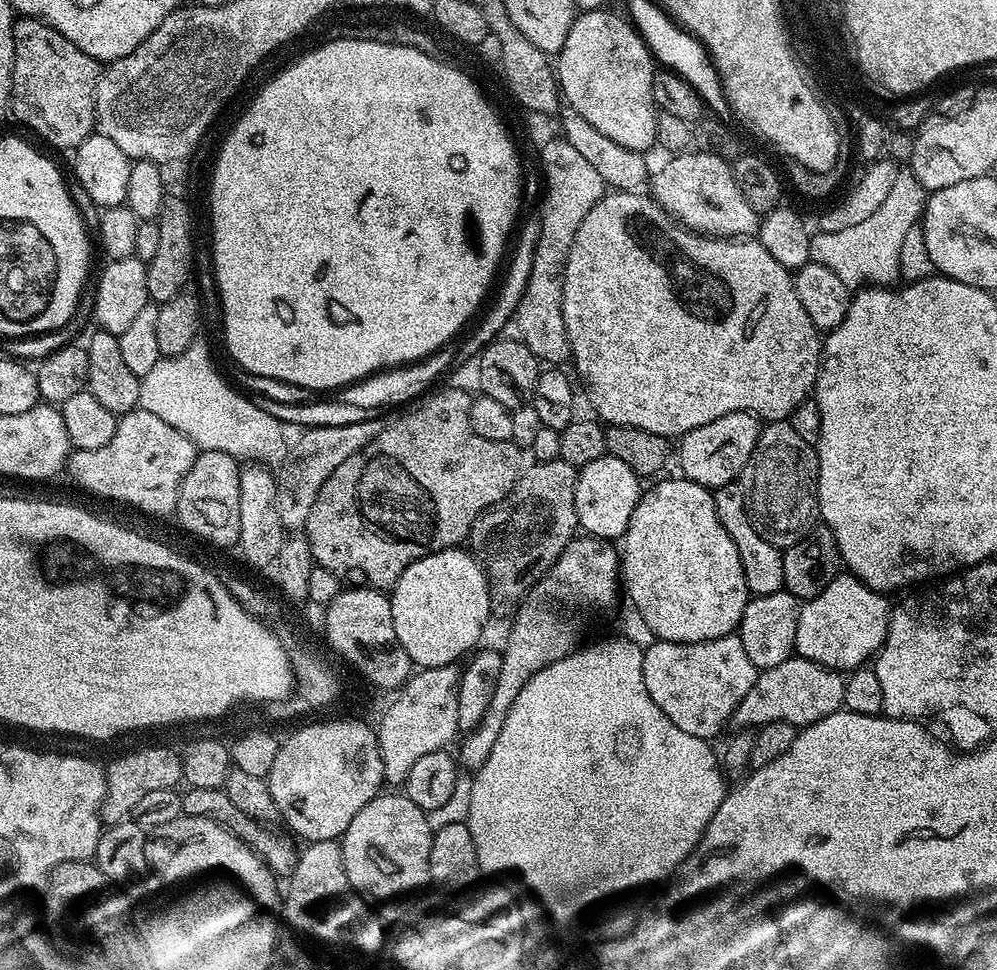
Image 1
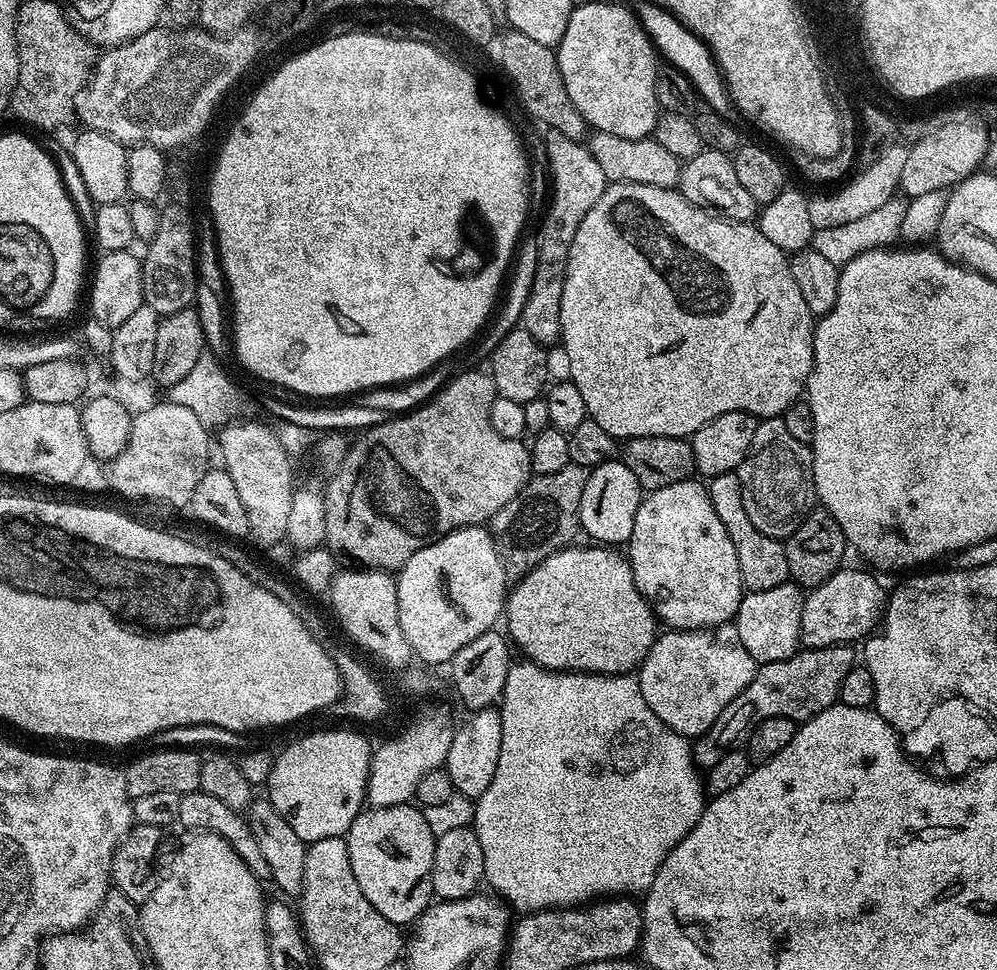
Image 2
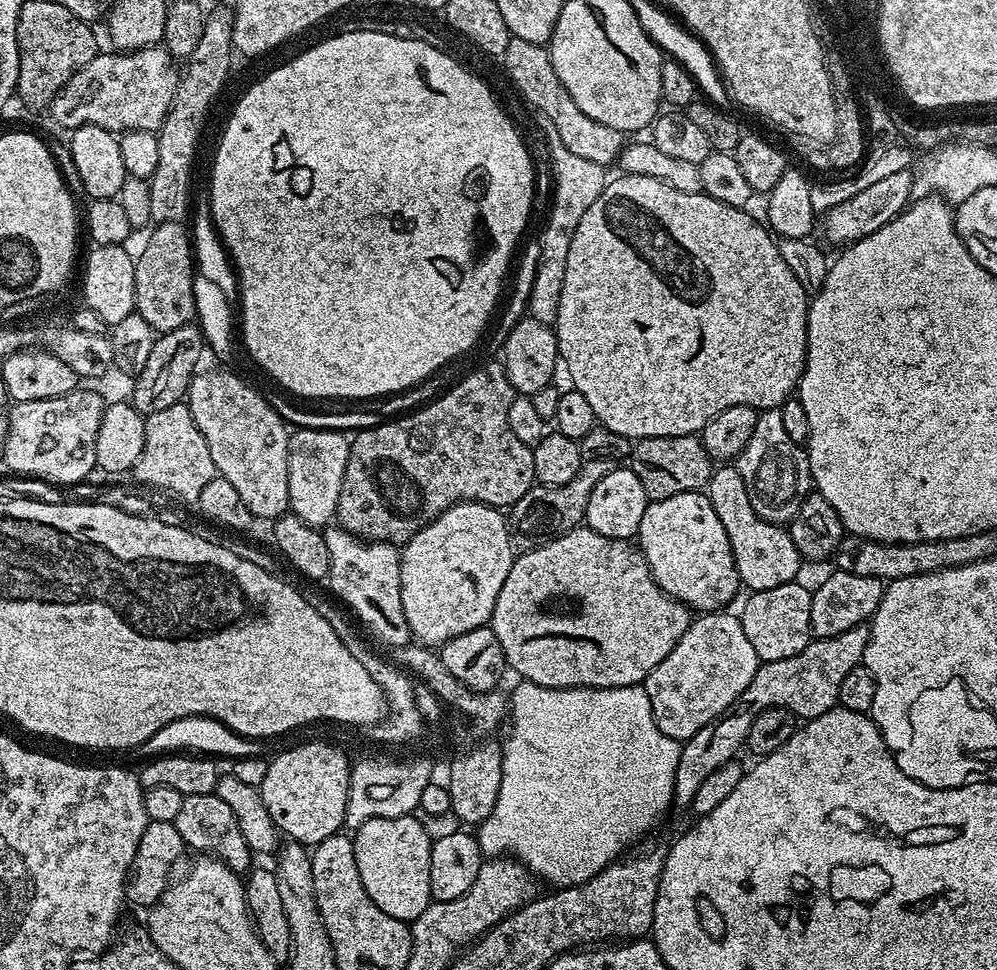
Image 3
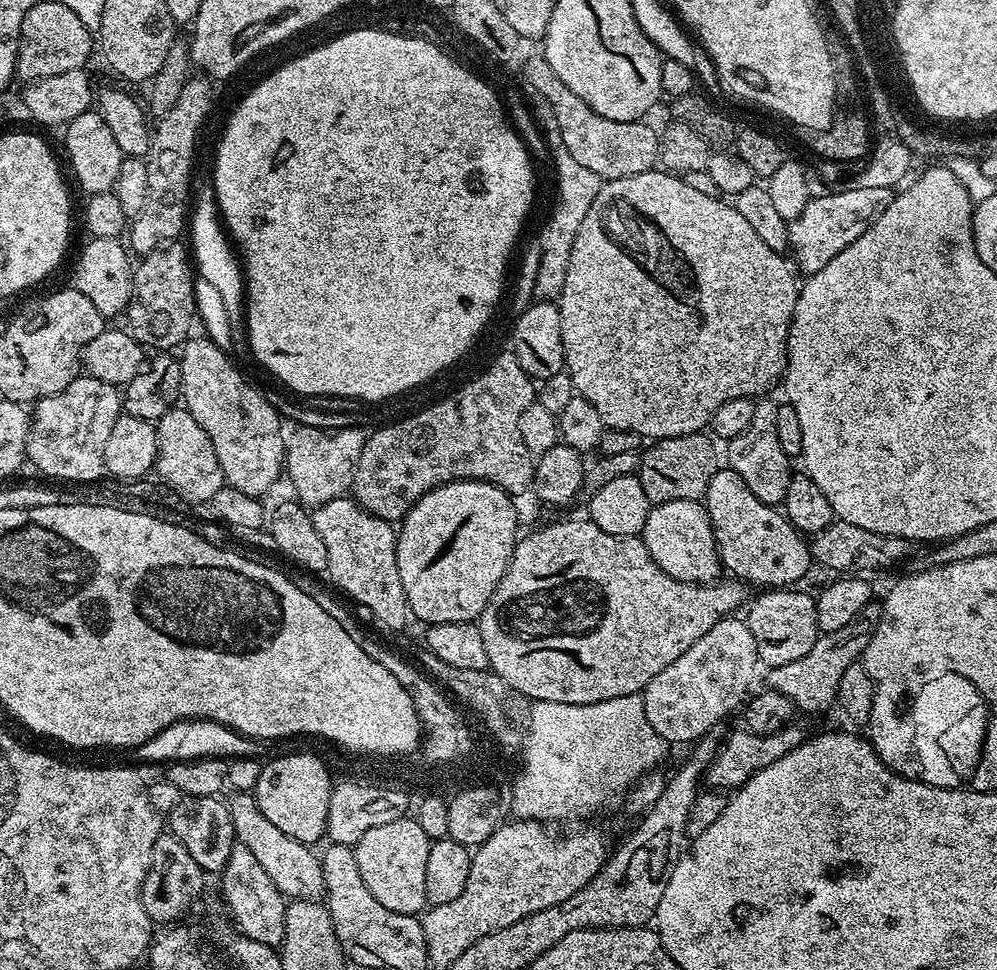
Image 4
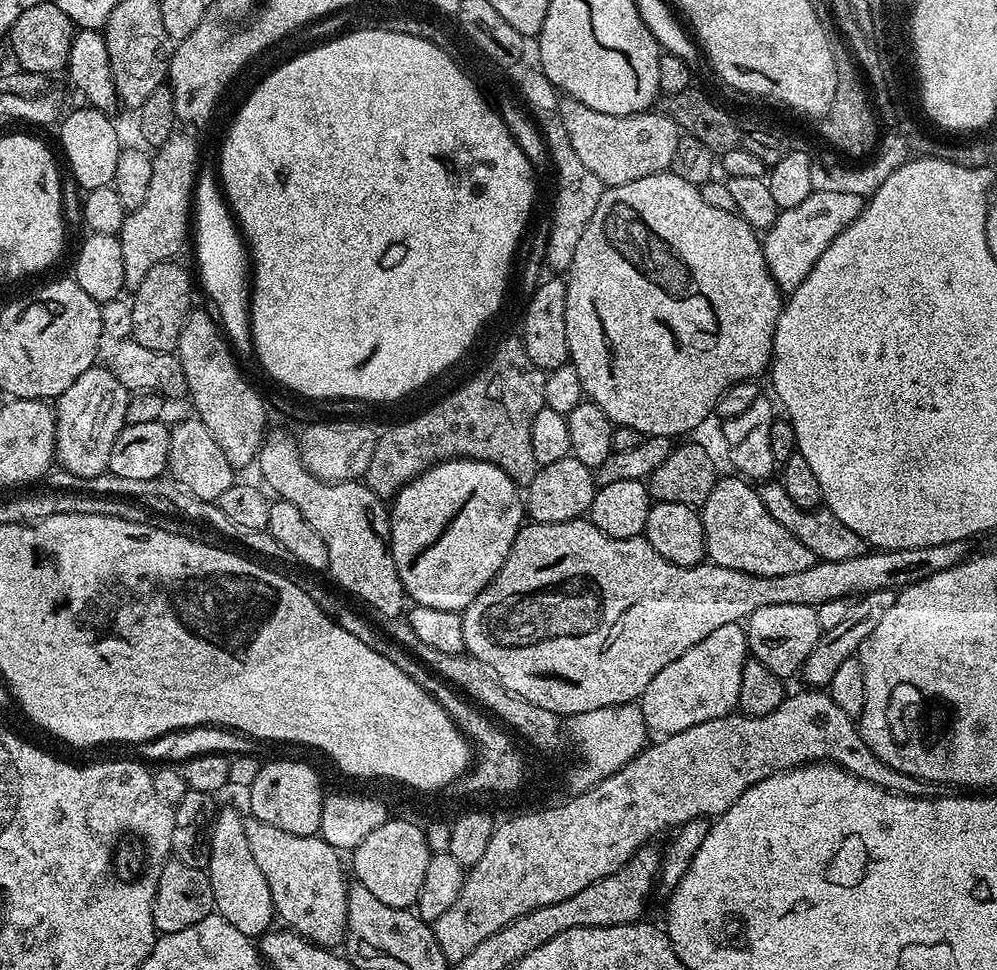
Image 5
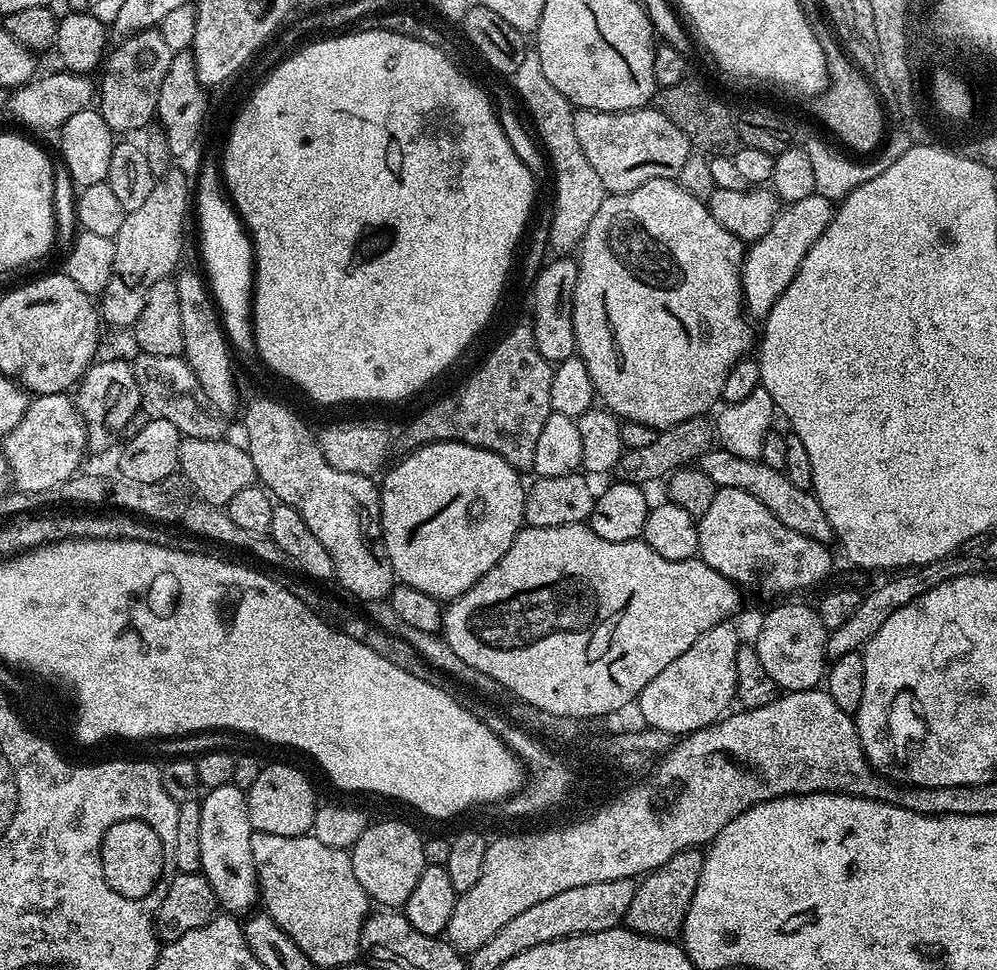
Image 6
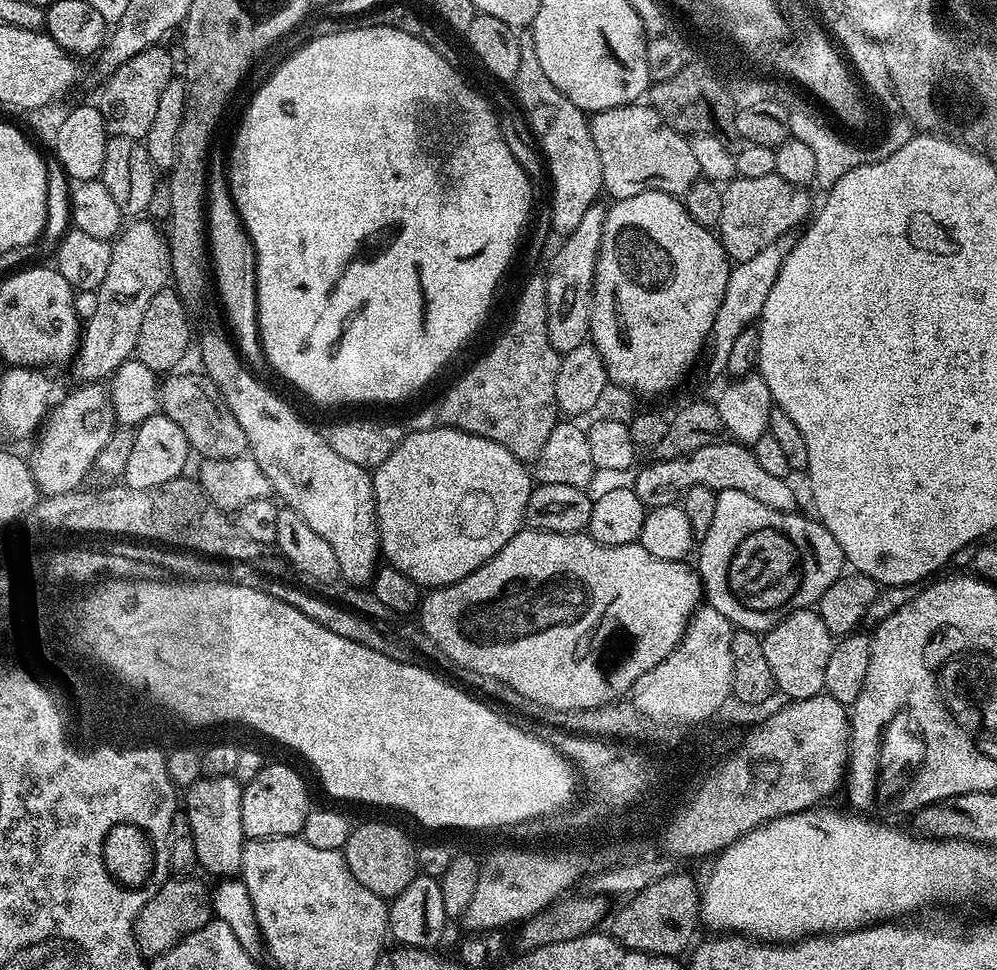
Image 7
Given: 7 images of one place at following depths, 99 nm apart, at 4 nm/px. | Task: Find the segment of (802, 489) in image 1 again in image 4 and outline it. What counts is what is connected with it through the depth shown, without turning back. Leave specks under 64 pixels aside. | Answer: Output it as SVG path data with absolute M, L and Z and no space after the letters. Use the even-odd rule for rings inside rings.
M760 398L756 400L756 409L754 418L750 418L750 426L742 430L735 440L727 441L728 460L727 467L732 468L750 486L750 491L756 495L761 502L773 506L783 505L786 498L786 488L790 486L794 469L793 461L782 450L782 445L778 442L778 433L774 423L774 414L776 413L777 401L772 398Z

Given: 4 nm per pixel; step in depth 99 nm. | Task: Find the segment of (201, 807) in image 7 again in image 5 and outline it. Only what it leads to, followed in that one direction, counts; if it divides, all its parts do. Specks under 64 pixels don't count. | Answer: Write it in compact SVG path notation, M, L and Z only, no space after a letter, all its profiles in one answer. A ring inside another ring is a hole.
M221 807L216 813L216 821L212 827L212 837L208 843L208 867L206 869L210 878L210 890L214 894L215 915L226 918L230 926L242 930L242 934L259 938L273 927L272 920L276 916L276 907L270 898L270 886L262 870L258 870L258 862L254 862L254 854L250 854L250 842L246 838L245 817L240 816L236 808Z

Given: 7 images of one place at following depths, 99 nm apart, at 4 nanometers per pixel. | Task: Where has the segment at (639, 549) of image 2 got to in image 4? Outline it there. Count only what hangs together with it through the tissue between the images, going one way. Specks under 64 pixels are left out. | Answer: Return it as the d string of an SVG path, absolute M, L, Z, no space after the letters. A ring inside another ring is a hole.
M679 500L649 507L642 533L650 558L678 582L710 584L721 575L722 565L708 510L699 500Z

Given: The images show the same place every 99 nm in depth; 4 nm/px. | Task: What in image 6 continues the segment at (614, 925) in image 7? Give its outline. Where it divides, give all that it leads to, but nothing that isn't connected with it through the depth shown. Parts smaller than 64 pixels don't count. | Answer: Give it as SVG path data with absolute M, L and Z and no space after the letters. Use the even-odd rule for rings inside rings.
M687 848L676 852L670 862L647 873L636 884L636 893L634 898L630 898L630 910L626 910L624 924L643 936L675 941L684 924L686 910L690 910L690 902L694 898L694 890L698 888L698 877L702 875L703 865L704 852L700 848Z

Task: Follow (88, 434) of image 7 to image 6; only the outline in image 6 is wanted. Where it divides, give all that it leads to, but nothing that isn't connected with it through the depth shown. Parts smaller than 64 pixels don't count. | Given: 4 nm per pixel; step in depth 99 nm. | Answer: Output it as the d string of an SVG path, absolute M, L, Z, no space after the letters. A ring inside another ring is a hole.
M46 393L44 395L37 395L35 398L29 399L28 409L26 414L22 414L22 422L18 422L18 426L14 426L14 430L10 430L10 434L3 437L2 455L6 458L8 463L8 474L13 485L16 484L24 491L24 494L38 494L42 490L50 490L50 486L58 486L62 482L66 482L72 476L77 475L81 471L80 463L84 460L84 452L88 448L88 431L84 428L84 420L80 416L80 411L76 408L75 399L71 395L60 393Z

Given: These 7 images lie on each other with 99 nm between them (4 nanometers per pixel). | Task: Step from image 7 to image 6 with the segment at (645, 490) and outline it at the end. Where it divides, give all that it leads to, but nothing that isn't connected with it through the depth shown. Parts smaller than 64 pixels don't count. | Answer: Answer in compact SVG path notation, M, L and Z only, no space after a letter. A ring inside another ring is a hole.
M719 446L700 457L698 466L717 488L746 490L746 494L754 494L754 498L758 498L758 502L762 502L762 506L766 506L766 510L770 510L770 514L774 514L774 518L778 518L782 526L790 526L790 530L798 530L798 534L814 538L823 544L828 544L833 539L830 518L826 518L826 510L822 510L816 493L794 486L794 482L790 482L790 478L781 469L766 466L760 460L743 460L738 458L738 454L730 454Z

